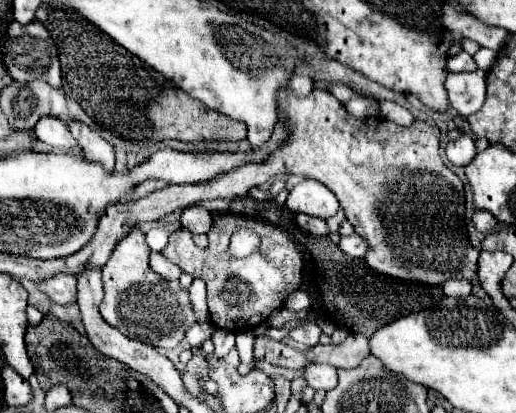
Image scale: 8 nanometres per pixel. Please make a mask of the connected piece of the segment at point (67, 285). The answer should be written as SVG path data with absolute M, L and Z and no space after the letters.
M55 275L43 283L39 289L51 297L51 301L59 305L77 303L77 277L75 275Z

